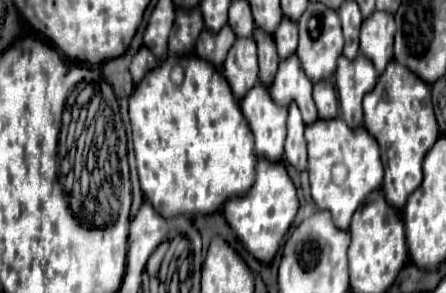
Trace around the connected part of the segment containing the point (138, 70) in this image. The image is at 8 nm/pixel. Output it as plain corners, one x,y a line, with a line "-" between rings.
142,45
142,47
138,49
138,53
132,57
132,65
130,65
130,73
132,73
134,83
138,83
138,81
144,77
146,69
152,69
154,65
158,65
158,59

